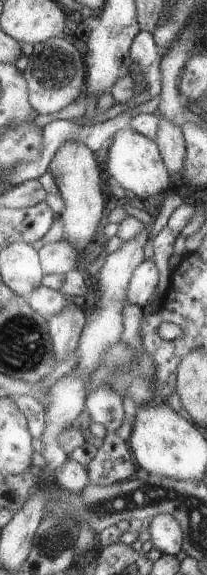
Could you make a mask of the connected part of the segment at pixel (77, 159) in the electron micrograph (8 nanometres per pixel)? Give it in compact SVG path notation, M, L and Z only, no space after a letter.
M66 140L60 148L56 148L47 168L64 203L64 210L59 216L61 224L63 224L65 241L70 242L70 246L74 246L78 260L80 260L80 252L95 240L96 232L99 231L100 222L104 216L100 167L94 159L93 152L87 146Z

